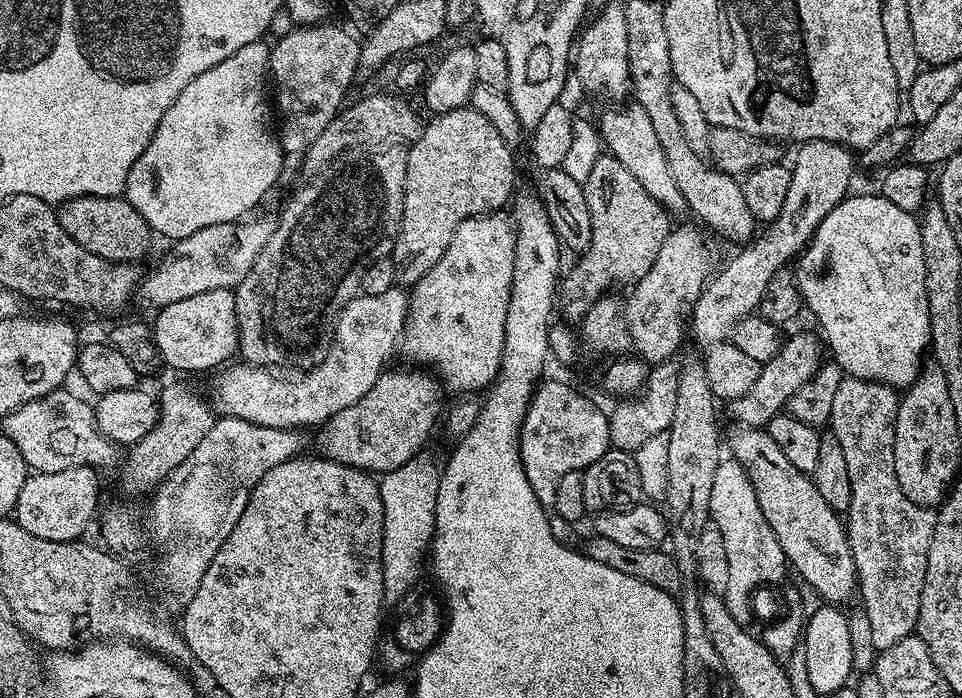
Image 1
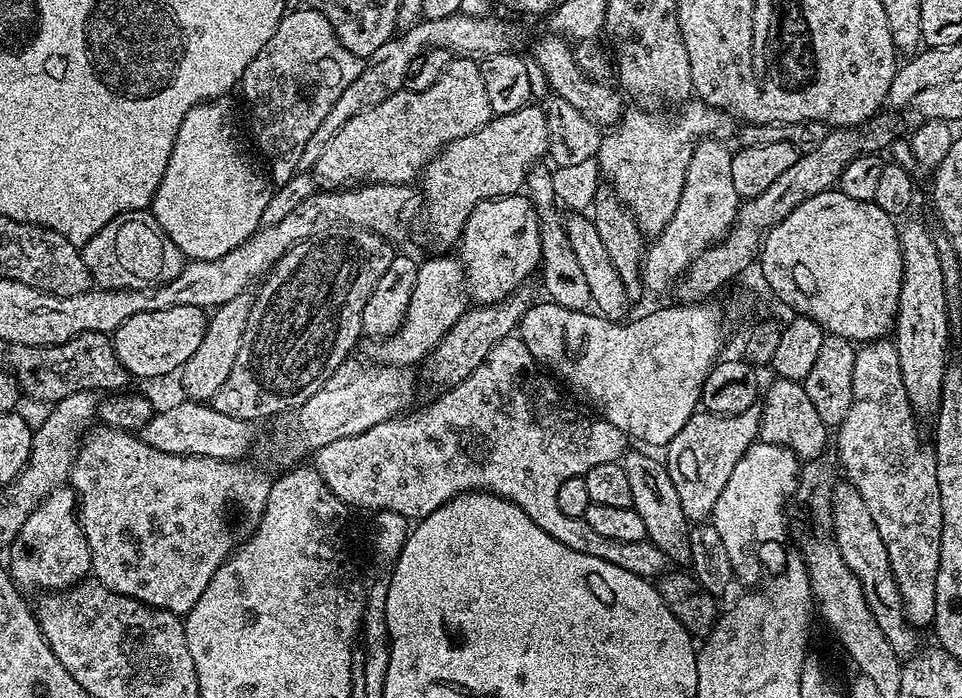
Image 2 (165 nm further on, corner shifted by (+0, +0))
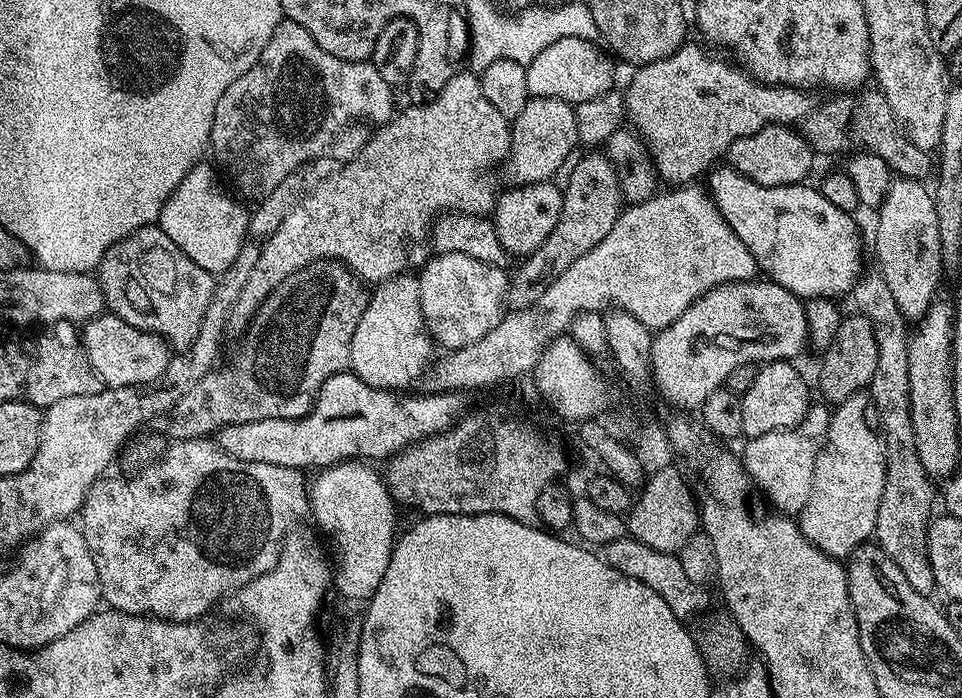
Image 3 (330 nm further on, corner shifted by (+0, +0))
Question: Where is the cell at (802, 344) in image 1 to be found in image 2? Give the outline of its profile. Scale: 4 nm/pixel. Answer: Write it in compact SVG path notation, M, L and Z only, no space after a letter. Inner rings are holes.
M759 407L750 410L742 410L742 414L733 416L723 416L717 412L706 412L697 410L678 430L676 437L666 446L666 463L670 482L674 482L674 490L678 490L678 498L682 501L682 514L686 514L689 522L704 522L711 517L714 510L714 502L718 502L718 494L722 494L722 489L726 486L726 481L730 479L730 473L734 466L738 466L738 458L750 450L750 446L757 443L760 435L760 409Z

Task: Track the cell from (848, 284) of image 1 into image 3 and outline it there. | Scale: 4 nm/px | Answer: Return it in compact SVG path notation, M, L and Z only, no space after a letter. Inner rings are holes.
M716 166L711 169L710 175L707 177L707 191L710 193L713 202L718 206L718 210L722 214L722 218L732 227L734 234L738 234L738 238L742 238L742 242L746 242L746 250L750 250L750 254L756 259L756 267L767 279L772 280L778 286L782 286L786 290L790 290L794 295L801 298L811 298L814 296L827 296L829 298L847 297L856 281L860 279L864 266L862 260L864 258L864 248L860 245L860 232L856 229L856 216L851 212L843 212L838 210L838 206L833 206L831 202L826 202L824 195L820 193L819 187L808 185L808 182L798 184L787 184L786 186L762 186L758 182L754 182L750 178L741 176L735 168L731 166Z

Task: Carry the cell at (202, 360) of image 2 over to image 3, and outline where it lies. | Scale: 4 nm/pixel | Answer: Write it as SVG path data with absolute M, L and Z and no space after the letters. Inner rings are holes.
M462 70L427 102L411 106L413 108L405 112L397 111L388 123L379 125L361 152L336 170L329 180L322 181L317 188L315 185L290 214L286 214L286 222L263 241L250 279L230 310L226 329L229 337L247 333L264 299L287 276L310 266L315 260L339 260L361 281L383 282L409 269L419 269L429 259L432 225L441 213L469 212L471 216L488 216L495 209L498 199L496 167L499 164L501 167L508 159L512 130L510 121L498 114L498 110L490 106L486 94L482 94L479 75Z

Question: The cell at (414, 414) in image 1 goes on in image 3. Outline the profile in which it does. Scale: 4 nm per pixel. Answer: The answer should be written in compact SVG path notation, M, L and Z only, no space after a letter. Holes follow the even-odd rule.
M592 150L589 156L584 156L576 165L571 165L572 173L568 176L568 185L563 185L564 201L562 202L562 214L558 218L558 226L550 230L546 242L538 246L526 257L519 261L520 269L516 276L510 280L510 300L516 308L528 308L542 293L554 283L554 278L570 266L582 254L594 250L606 234L610 234L610 226L620 217L622 211L622 197L618 186L618 174L616 167L608 161L607 155L600 150Z

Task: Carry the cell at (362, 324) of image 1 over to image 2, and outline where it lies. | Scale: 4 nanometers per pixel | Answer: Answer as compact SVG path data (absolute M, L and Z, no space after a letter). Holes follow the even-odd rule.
M436 256L433 260L421 263L416 269L416 281L414 282L414 294L410 294L408 315L404 317L400 330L394 335L381 339L376 348L376 356L381 365L395 364L397 366L416 366L423 361L428 353L433 352L442 342L442 338L456 325L458 318L462 318L465 308L469 307L470 297L466 291L466 277L464 266L459 259L448 256Z

